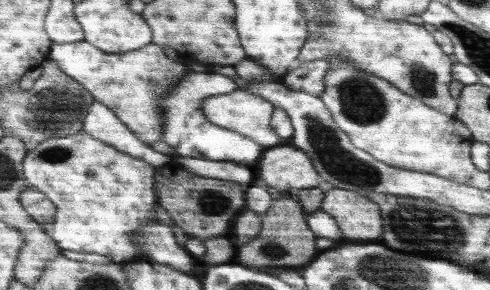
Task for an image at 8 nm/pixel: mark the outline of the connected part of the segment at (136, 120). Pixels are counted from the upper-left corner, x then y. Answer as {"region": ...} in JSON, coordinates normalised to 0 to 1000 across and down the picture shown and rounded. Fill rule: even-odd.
{"region":[[[157,141],[153,148],[108,148],[100,207],[110,210],[141,266],[155,269],[165,293],[194,338],[194,352],[206,352],[216,362],[218,379],[235,390],[235,397],[284,476],[292,497],[312,497],[331,479],[327,455],[335,434],[335,390],[327,366],[331,328],[351,307],[363,279],[384,252],[390,238],[380,217],[355,214],[347,207],[335,166],[308,145],[288,169],[271,176],[255,176],[251,183],[214,179],[198,169],[180,141]]]}

